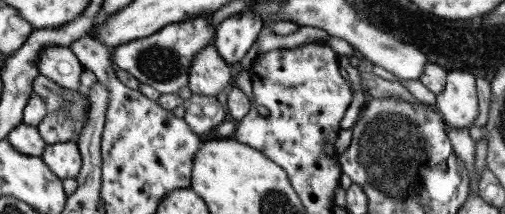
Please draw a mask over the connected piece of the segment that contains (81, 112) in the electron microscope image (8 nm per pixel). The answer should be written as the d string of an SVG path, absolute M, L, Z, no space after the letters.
M37 75L31 83L31 90L34 95L40 97L46 104L46 114L60 110L74 124L74 136L68 142L76 142L85 122L85 113L89 101L79 89L70 91L60 87L57 83L50 81L47 77Z

